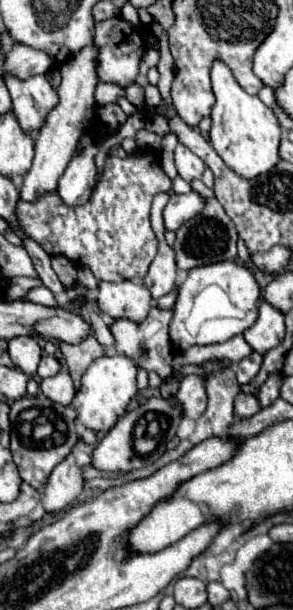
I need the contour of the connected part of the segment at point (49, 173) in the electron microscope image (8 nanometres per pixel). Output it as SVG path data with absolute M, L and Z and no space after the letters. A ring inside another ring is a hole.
M85 47L79 53L75 53L67 63L61 65L61 85L57 87L57 95L59 95L59 105L47 115L47 121L37 137L35 143L35 157L33 157L33 165L27 171L23 185L19 189L19 199L23 201L37 201L41 199L45 193L53 193L57 189L57 181L61 179L63 171L67 169L69 161L73 159L73 153L77 149L77 141L81 139L81 133L85 133L89 129L89 121L95 115L97 103L93 97L95 85L99 83L97 73L95 73L95 57L97 57L97 49L95 47Z

